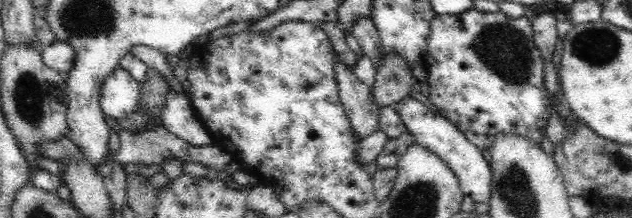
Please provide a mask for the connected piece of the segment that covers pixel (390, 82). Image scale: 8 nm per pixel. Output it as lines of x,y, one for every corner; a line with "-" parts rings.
399,56
385,58
381,68
377,70
375,79
375,84
371,86
369,92
373,103
378,108
392,107
403,98
409,97
414,83
417,83
412,72
408,70
406,62

